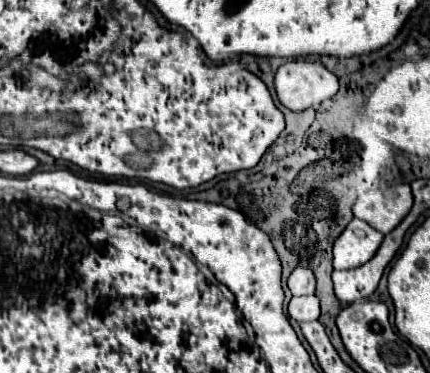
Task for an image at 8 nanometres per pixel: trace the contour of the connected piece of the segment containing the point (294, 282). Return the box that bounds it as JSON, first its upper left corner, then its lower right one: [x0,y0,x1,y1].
[287,266,317,296]

